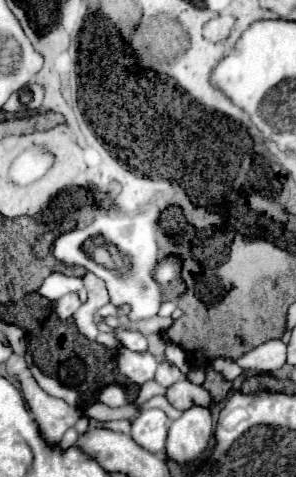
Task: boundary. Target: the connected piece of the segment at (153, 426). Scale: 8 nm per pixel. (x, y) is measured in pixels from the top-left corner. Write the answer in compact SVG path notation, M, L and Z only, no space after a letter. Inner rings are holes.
M151 408L141 412L133 420L131 428L131 438L143 446L145 450L159 454L165 450L165 440L167 440L167 426L169 418L161 408Z

